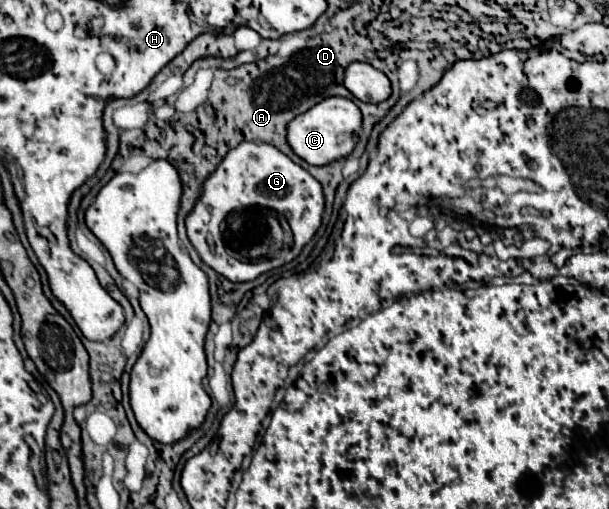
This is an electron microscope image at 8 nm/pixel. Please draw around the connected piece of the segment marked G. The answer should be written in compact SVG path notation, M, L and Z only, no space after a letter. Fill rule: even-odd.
M241 141L237 147L227 151L227 155L215 167L215 171L203 181L203 191L185 219L185 227L189 241L197 249L201 261L219 275L227 277L229 281L239 283L239 281L251 281L261 273L281 267L283 263L295 259L301 253L303 245L319 229L323 207L325 207L325 197L321 183L315 177L311 177L301 165L293 163L287 155L283 155L279 149L275 149L269 143ZM239 205L271 205L271 209L279 209L279 213L287 217L287 223L295 233L295 245L287 253L283 253L283 257L259 261L235 261L235 257L227 253L223 237L219 237L219 225L223 217L227 217L231 209L239 209Z

